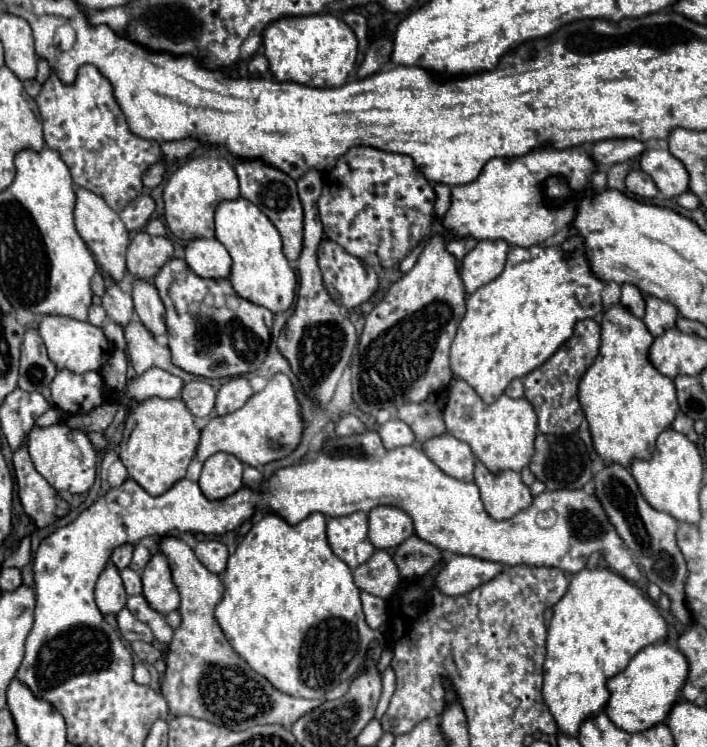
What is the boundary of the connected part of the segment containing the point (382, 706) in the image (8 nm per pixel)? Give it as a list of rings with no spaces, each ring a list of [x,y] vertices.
[[[387,667],[383,673],[383,693],[381,693],[381,699],[379,699],[379,705],[375,711],[375,719],[381,719],[383,713],[387,711],[387,705],[389,705],[393,691],[395,691],[395,675],[393,675],[393,669]]]

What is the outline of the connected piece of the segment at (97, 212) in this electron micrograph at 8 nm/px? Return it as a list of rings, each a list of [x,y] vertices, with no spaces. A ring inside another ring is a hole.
[[[77,189],[77,205],[75,205],[75,227],[81,239],[87,243],[91,253],[95,255],[97,263],[105,273],[109,273],[117,283],[123,279],[127,273],[125,267],[125,251],[129,245],[129,231],[121,223],[119,215],[95,193],[87,189]]]

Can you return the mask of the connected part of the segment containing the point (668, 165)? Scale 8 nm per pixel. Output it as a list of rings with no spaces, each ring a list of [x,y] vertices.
[[[649,149],[641,155],[641,171],[645,171],[665,197],[677,197],[687,191],[689,173],[685,165],[669,151]]]

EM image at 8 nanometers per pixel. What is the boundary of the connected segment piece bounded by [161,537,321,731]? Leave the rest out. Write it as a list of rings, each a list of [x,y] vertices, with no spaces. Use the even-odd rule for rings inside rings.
[[[165,537],[161,541],[161,553],[169,559],[173,581],[181,593],[181,625],[173,631],[173,641],[167,655],[167,671],[161,681],[161,693],[165,695],[171,715],[189,715],[231,731],[245,731],[249,727],[269,723],[291,727],[301,715],[321,705],[319,699],[309,701],[289,697],[287,701],[287,693],[273,689],[263,675],[255,673],[233,651],[213,617],[217,603],[223,599],[223,583],[219,575],[201,565],[189,545],[185,545],[181,539]],[[271,691],[275,691],[273,697]]]

